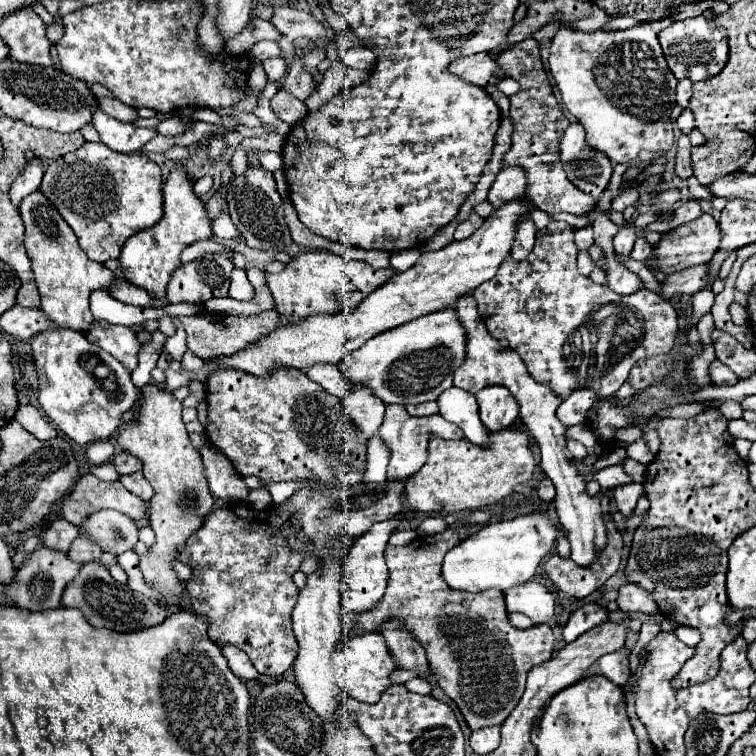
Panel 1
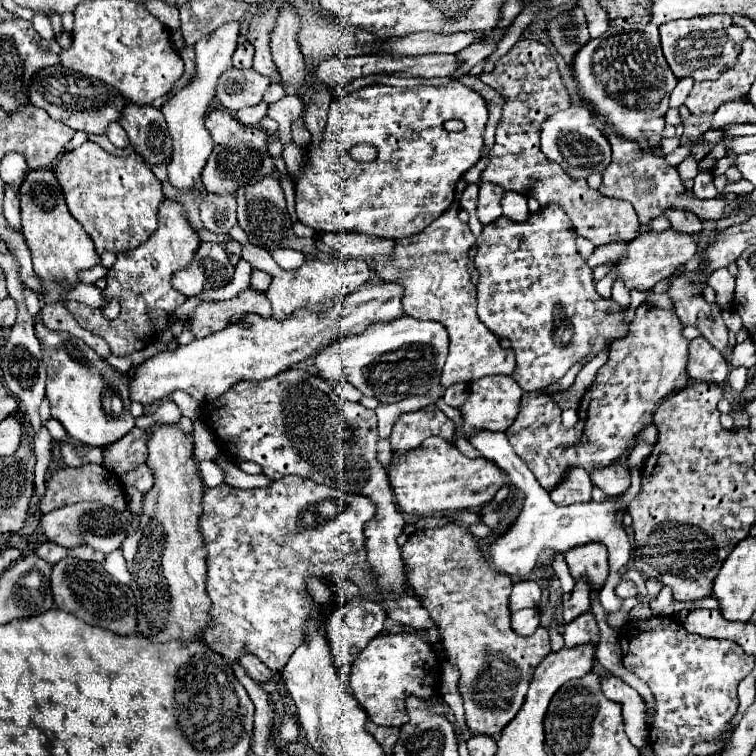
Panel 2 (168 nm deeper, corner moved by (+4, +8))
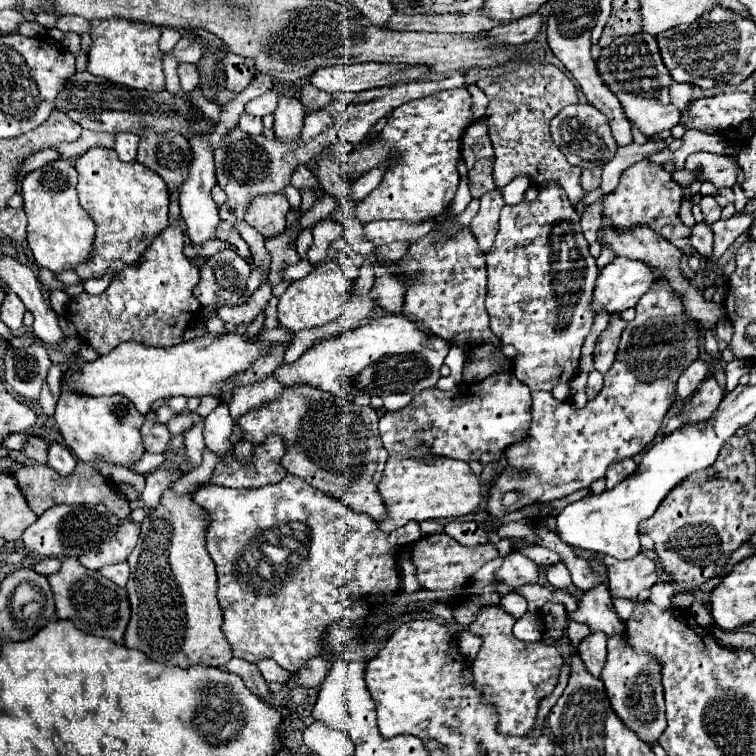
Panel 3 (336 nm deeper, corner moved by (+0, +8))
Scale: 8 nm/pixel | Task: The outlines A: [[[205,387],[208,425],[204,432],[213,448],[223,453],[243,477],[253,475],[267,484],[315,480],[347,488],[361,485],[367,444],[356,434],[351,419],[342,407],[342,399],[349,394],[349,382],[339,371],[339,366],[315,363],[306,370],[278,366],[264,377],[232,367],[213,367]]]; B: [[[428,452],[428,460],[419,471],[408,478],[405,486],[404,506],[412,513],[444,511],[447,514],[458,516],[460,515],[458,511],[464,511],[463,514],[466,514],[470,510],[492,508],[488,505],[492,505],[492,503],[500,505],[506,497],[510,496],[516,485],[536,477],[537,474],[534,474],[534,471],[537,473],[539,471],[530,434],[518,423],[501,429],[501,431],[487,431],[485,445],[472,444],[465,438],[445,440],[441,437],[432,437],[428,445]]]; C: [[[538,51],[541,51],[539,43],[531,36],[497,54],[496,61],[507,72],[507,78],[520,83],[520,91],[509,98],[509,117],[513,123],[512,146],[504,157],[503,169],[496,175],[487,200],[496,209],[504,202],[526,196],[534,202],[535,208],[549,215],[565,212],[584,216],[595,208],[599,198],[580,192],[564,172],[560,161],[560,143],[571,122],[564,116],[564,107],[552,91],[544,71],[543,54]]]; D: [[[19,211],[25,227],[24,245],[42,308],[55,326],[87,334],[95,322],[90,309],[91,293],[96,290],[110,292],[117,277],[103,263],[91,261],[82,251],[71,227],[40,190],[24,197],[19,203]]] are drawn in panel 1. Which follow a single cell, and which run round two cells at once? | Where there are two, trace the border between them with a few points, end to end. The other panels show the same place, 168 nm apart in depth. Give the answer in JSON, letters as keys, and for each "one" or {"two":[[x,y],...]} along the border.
{"A":{"two":[[304,370],[312,380],[317,382],[327,392],[341,399]]},"B":"one","C":{"two":[[503,168],[509,164],[518,164],[524,170],[526,177],[525,195]]},"D":"one"}

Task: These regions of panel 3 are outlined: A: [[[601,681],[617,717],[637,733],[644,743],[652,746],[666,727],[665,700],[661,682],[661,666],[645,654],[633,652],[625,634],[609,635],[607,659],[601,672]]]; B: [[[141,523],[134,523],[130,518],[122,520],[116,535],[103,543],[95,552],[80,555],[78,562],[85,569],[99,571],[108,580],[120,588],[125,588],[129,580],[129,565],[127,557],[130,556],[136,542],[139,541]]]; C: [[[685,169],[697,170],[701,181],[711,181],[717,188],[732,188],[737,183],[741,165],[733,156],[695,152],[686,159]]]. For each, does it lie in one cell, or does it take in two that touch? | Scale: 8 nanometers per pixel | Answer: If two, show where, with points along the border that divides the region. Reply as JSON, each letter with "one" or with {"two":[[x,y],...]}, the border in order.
{"A":"one","B":{"two":[[126,560],[106,564],[99,569]]},"C":"one"}

